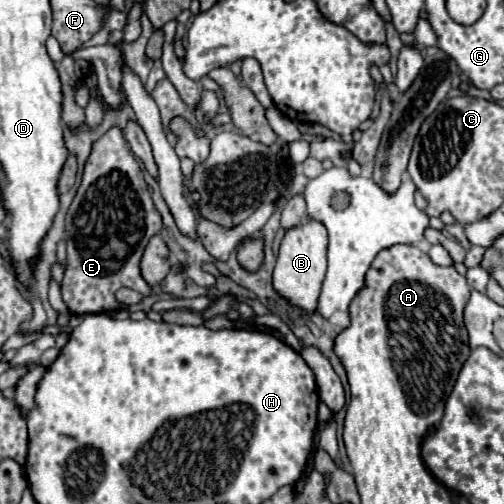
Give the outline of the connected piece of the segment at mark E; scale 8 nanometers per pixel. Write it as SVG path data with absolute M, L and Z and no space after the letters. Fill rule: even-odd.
M110 129L102 139L94 143L92 155L84 167L82 185L78 187L78 193L66 213L66 231L64 241L68 247L68 265L64 271L62 281L62 299L68 305L68 309L74 315L80 313L108 313L114 309L120 309L124 305L116 303L114 293L120 287L134 289L142 295L150 293L150 285L140 275L140 257L144 253L144 247L152 235L156 235L162 229L162 219L158 211L154 209L150 191L144 183L142 169L138 167L134 155L128 151L126 141L120 133L120 129Z

